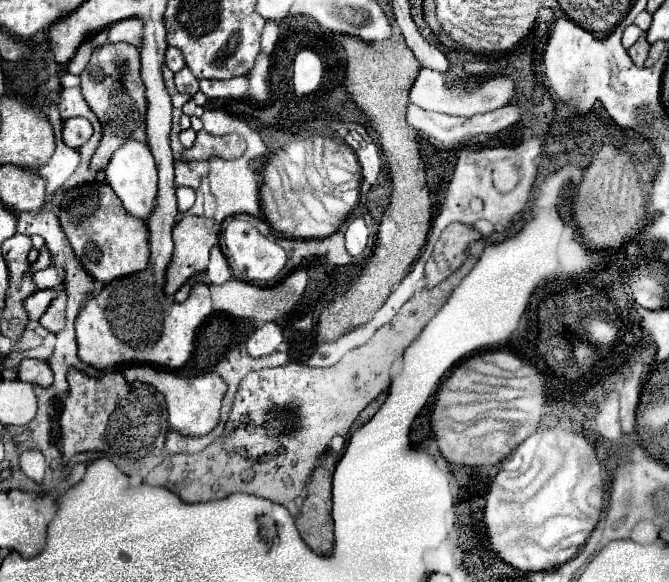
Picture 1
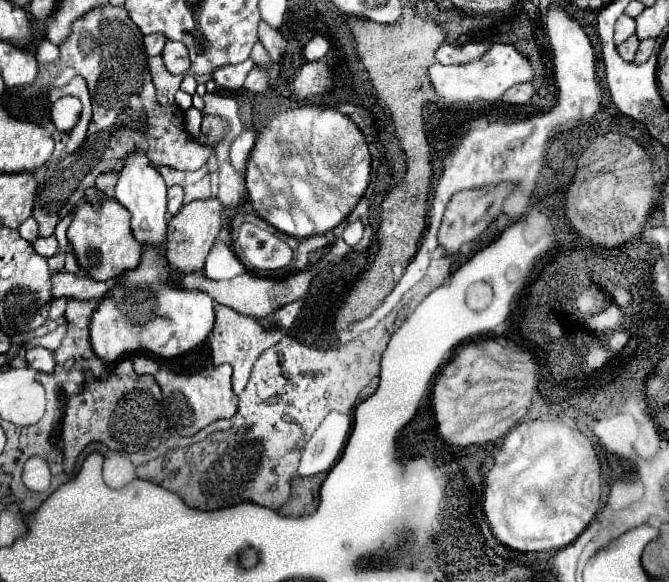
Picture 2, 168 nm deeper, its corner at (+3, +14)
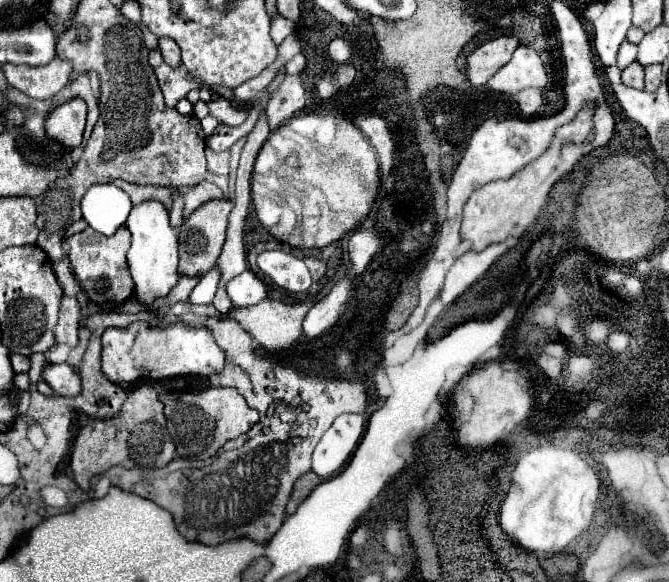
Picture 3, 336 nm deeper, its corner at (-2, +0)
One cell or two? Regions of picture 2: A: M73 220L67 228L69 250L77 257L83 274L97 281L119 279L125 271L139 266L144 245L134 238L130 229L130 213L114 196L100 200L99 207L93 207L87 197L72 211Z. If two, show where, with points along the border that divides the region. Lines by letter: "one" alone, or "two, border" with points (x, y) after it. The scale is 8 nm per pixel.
A: one

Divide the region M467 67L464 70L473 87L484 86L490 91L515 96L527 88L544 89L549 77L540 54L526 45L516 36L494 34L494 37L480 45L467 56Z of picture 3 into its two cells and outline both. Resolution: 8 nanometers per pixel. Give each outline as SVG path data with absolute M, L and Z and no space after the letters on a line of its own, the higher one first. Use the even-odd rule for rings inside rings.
M494 34L494 37L480 45L467 56L467 67L464 70L469 83L473 87L485 86L487 80L506 65L514 51L521 45L521 39L516 36Z
M526 45L518 46L511 60L484 86L490 91L515 96L527 88L544 89L549 77L540 54Z

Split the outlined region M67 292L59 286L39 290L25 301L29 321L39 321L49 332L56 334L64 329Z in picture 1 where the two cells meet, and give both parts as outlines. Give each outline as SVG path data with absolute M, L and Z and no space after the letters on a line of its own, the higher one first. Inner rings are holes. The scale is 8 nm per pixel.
M62 285L59 286L58 297L52 301L51 307L48 307L45 314L39 318L41 326L53 334L61 332L65 326L66 302L67 292Z
M59 287L39 290L35 295L30 296L25 301L25 307L29 315L29 321L39 321L48 307L51 307L52 301L59 295Z

